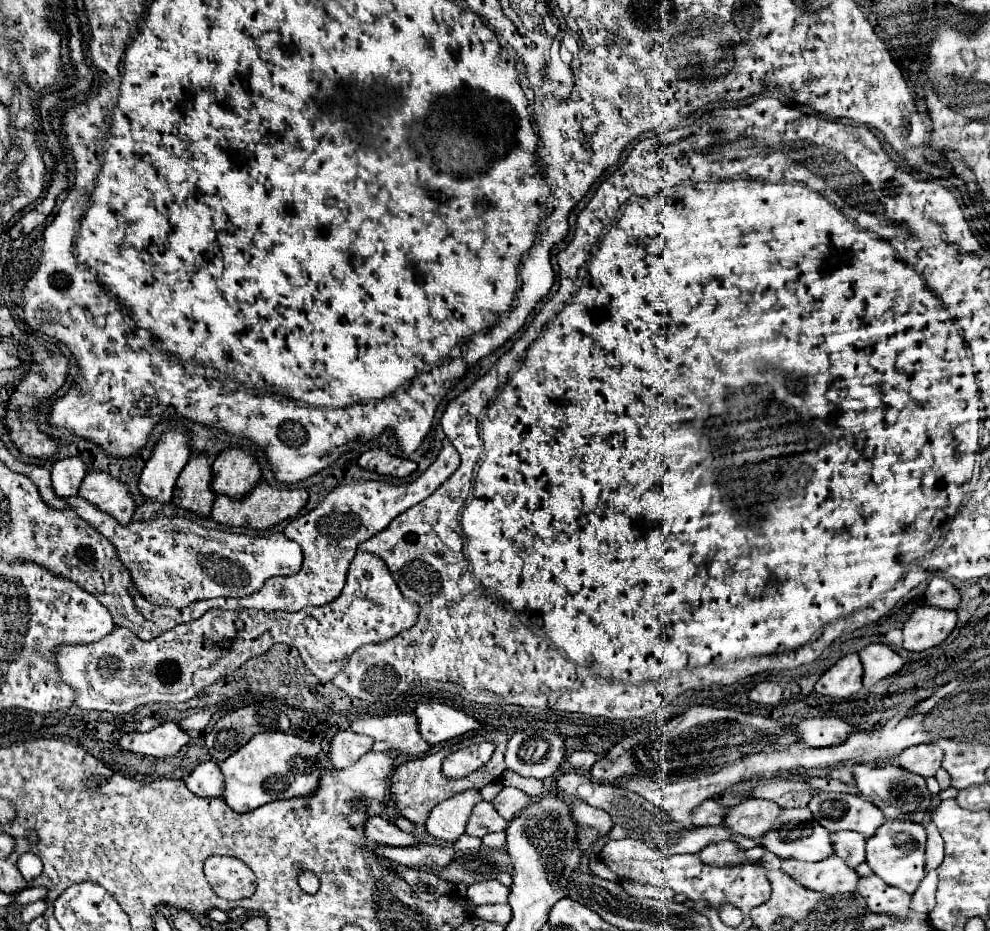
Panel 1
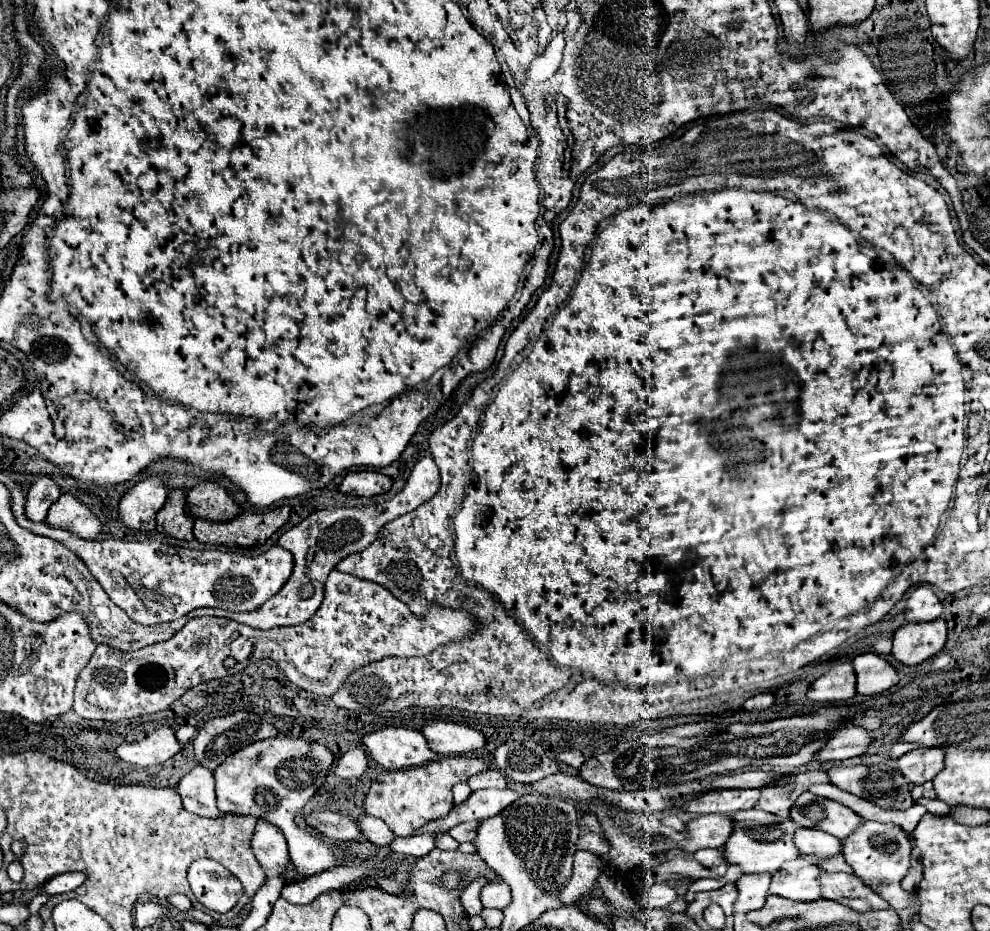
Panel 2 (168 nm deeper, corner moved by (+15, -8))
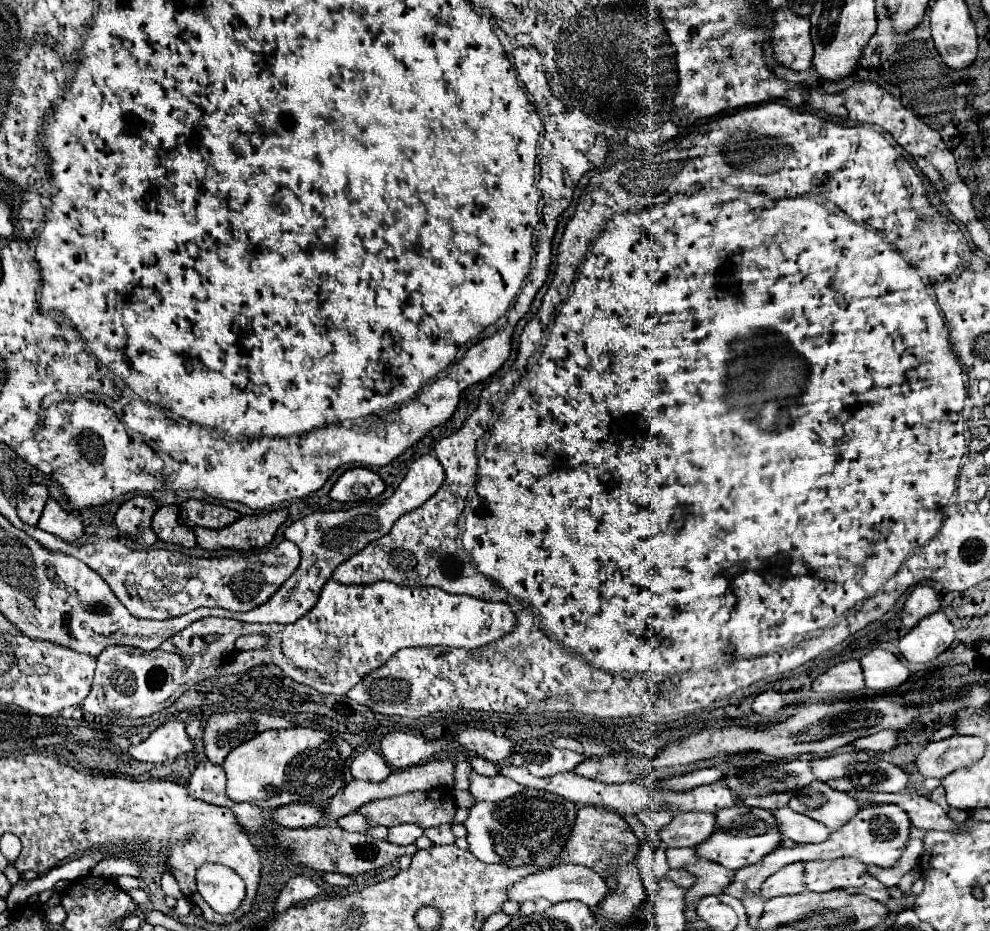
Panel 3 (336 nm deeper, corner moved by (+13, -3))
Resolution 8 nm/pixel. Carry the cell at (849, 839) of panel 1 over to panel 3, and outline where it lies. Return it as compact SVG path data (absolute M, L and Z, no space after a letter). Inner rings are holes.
M788 806L774 810L774 816L778 820L778 830L796 844L820 844L830 836L830 830L824 824L818 824L816 820L798 814Z

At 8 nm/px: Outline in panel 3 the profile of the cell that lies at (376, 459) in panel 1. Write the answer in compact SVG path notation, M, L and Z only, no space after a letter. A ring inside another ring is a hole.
M350 468L338 478L334 488L330 490L330 496L340 502L356 502L374 498L382 494L384 488L386 486L376 472L368 468Z

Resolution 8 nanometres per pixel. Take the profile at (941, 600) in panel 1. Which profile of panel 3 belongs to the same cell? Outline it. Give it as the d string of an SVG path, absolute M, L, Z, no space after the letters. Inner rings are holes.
M918 584L910 592L910 596L908 596L906 604L904 604L902 622L904 622L906 628L912 628L922 618L926 618L926 616L930 616L930 614L934 614L938 610L940 610L940 602L938 602L936 592L930 586L926 586L926 584Z

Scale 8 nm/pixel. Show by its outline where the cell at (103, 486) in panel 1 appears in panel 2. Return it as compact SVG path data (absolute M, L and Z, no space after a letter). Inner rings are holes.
M62 493L58 501L50 507L46 523L50 527L66 529L88 541L96 539L96 535L102 529L100 519L86 505L82 505L78 499L74 499L68 493Z

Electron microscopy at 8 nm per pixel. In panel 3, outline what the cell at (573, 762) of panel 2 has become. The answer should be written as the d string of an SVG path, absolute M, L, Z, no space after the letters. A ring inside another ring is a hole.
M556 738L556 740L554 740L554 746L556 746L556 748L574 750L574 752L578 752L578 754L582 754L582 752L584 752L582 744L580 744L578 740L574 740L574 738Z

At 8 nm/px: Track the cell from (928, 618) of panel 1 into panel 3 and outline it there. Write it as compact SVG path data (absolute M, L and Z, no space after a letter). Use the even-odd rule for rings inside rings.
M942 610L922 618L914 628L910 628L898 642L900 654L908 662L930 662L938 654L950 648L954 642L954 626Z

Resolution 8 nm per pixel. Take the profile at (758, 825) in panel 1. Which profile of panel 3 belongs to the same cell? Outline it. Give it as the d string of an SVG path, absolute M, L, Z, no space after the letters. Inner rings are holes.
M684 812L674 816L674 820L660 830L660 840L664 846L698 846L706 842L716 828L716 816L706 812Z

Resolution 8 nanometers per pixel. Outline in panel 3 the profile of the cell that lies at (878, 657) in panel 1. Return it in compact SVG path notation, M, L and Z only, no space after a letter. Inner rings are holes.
M872 648L860 658L864 670L866 688L884 692L900 686L910 676L908 668L892 654L882 648Z

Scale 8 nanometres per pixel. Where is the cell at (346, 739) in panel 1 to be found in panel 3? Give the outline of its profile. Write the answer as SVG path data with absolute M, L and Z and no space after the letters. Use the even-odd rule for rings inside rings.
M366 748L364 752L360 752L350 766L350 772L356 780L366 780L366 782L380 782L390 774L390 766L384 762L384 758Z

